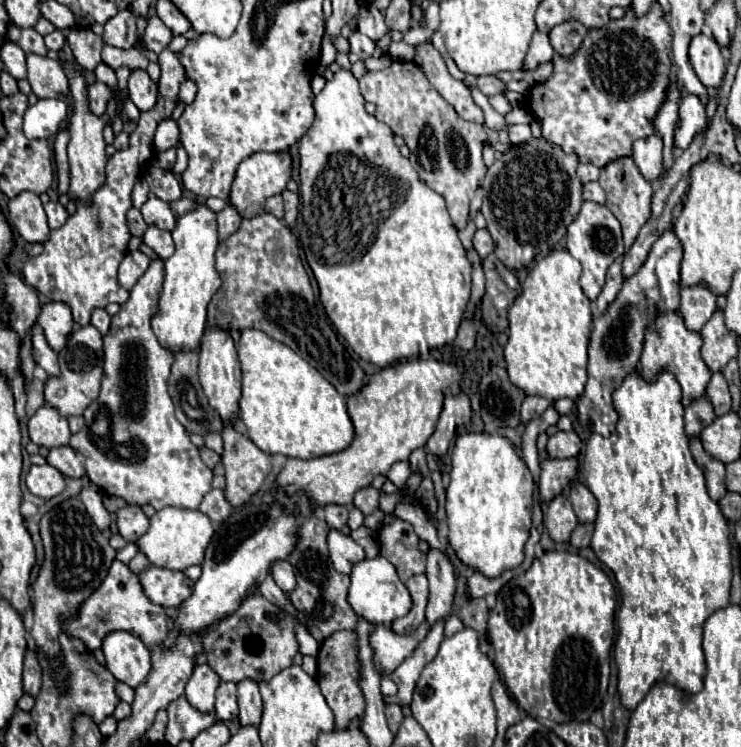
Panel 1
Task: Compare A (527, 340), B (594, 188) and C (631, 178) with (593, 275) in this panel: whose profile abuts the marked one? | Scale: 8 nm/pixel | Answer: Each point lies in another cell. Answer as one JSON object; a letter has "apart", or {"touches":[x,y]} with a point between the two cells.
{"A":{"touches":[579,275]},"B":{"touches":[594,202]},"C":{"touches":[619,224]}}

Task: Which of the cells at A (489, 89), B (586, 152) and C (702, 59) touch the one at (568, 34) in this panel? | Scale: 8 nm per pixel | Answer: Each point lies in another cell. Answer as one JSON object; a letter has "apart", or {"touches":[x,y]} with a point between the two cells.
{"A":"apart","B":{"touches":[576,52]},"C":"apart"}

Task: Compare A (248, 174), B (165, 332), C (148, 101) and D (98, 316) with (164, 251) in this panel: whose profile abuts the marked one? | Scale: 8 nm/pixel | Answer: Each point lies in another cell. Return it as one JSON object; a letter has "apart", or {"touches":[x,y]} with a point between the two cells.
{"A":"apart","B":{"touches":[174,246]},"C":"apart","D":"apart"}

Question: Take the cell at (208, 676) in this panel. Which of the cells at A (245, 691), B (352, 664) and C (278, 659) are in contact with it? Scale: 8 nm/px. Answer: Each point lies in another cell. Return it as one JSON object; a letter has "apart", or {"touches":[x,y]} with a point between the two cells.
{"A":"apart","B":"apart","C":{"touches":[214,671]}}

